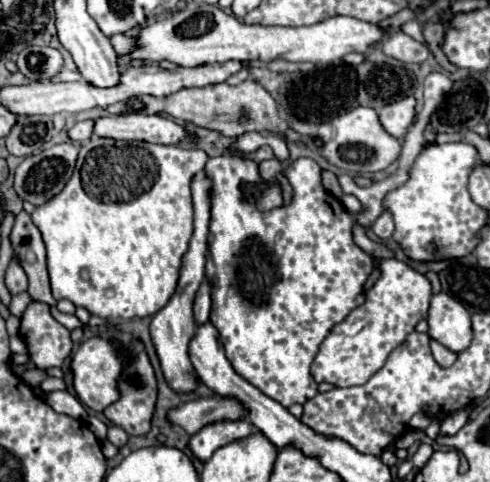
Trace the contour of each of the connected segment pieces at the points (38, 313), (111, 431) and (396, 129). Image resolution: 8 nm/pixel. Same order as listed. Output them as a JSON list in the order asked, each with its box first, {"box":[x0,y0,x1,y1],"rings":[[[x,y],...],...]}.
[{"box":[20,302,74,370],"rings":[[[32,302],[22,314],[20,336],[28,346],[30,360],[40,370],[62,366],[74,346],[70,330],[56,322],[50,314],[50,306],[42,302]]]},{"box":[108,426,128,448],"rings":[[[110,426],[110,428],[108,428],[108,440],[110,440],[116,448],[120,448],[120,446],[124,446],[124,444],[128,442],[128,434],[126,434],[122,428],[118,428],[118,426]]]},{"box":[378,96,416,138],"rings":[[[406,96],[406,98],[398,100],[398,102],[386,104],[378,112],[384,130],[394,138],[402,138],[408,132],[412,120],[414,120],[414,106],[416,106],[414,96]]]}]

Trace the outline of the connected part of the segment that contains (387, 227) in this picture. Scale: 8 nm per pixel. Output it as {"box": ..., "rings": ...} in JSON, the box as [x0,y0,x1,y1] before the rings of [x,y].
{"box":[372,210,394,240],"rings":[[[384,210],[384,214],[374,222],[372,226],[374,234],[380,238],[380,240],[388,240],[394,232],[394,222],[392,222],[392,216],[388,214],[388,210]]]}

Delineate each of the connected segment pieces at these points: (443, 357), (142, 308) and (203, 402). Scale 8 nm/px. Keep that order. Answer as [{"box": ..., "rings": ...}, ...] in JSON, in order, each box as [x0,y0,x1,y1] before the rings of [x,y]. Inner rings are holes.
[{"box":[432,340,456,368],"rings":[[[432,340],[432,354],[434,354],[436,362],[438,362],[442,368],[452,366],[452,364],[454,364],[454,360],[456,360],[456,354],[454,354],[454,352],[450,352],[448,348],[444,348],[444,346],[442,346],[440,342],[436,342],[436,340]]]},{"box":[32,138,208,320],"rings":[[[90,138],[82,146],[78,160],[80,160],[80,166],[76,164],[76,170],[74,170],[72,178],[68,180],[68,184],[62,188],[62,192],[56,194],[54,198],[50,198],[48,202],[44,202],[42,206],[36,206],[32,212],[32,222],[40,230],[46,250],[48,250],[46,258],[48,258],[48,274],[50,274],[52,294],[56,300],[66,298],[74,306],[82,306],[90,314],[108,318],[108,320],[116,320],[116,318],[130,320],[130,318],[152,316],[152,314],[156,314],[156,310],[160,310],[160,306],[164,306],[164,302],[168,302],[168,298],[172,296],[172,290],[176,290],[176,274],[180,274],[180,258],[186,254],[188,242],[193,233],[194,210],[190,180],[194,178],[194,174],[204,170],[206,162],[208,162],[208,154],[198,148],[186,150],[180,146],[164,146],[164,144],[150,144],[150,142],[112,142],[112,138]],[[84,162],[86,162],[86,184],[80,174],[80,168]]]},{"box":[168,396,246,434],"rings":[[[210,396],[210,398],[196,398],[190,400],[168,414],[170,422],[182,426],[188,434],[196,434],[208,424],[222,422],[222,420],[242,420],[246,418],[246,408],[236,398],[224,398],[224,396]]]}]

